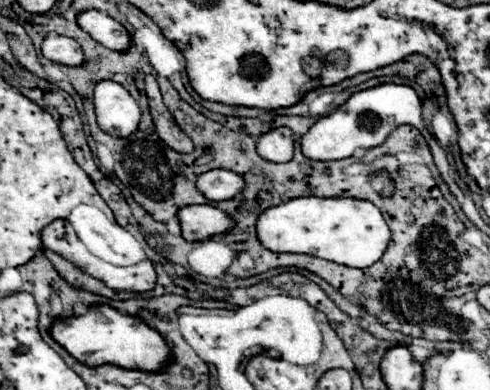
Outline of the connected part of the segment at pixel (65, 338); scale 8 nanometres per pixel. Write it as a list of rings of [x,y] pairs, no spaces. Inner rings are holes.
[[[90,305],[84,315],[72,315],[64,319],[56,319],[50,327],[52,339],[62,345],[76,361],[88,367],[100,365],[116,365],[122,369],[138,369],[138,371],[158,371],[162,363],[170,361],[170,347],[158,331],[142,323],[134,315],[120,313],[110,305]]]

